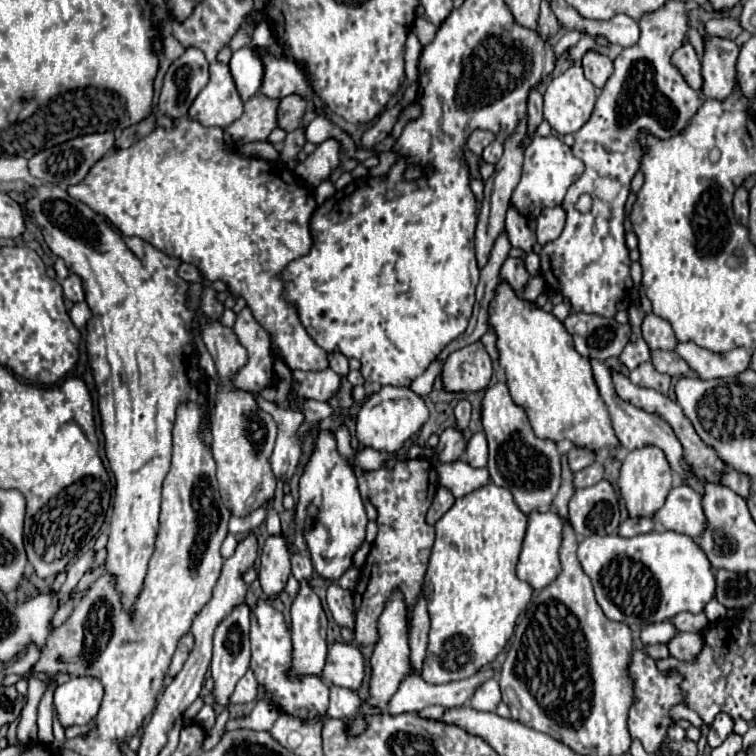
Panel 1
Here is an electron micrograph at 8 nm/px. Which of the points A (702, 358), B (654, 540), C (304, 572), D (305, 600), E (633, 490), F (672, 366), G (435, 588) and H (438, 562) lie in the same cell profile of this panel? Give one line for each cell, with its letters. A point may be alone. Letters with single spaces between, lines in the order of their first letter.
A
B
C
D
E
F
G H

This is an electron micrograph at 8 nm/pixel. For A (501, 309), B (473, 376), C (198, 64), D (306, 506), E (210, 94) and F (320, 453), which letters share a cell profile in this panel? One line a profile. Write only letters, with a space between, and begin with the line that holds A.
A
B
C
D F
E

